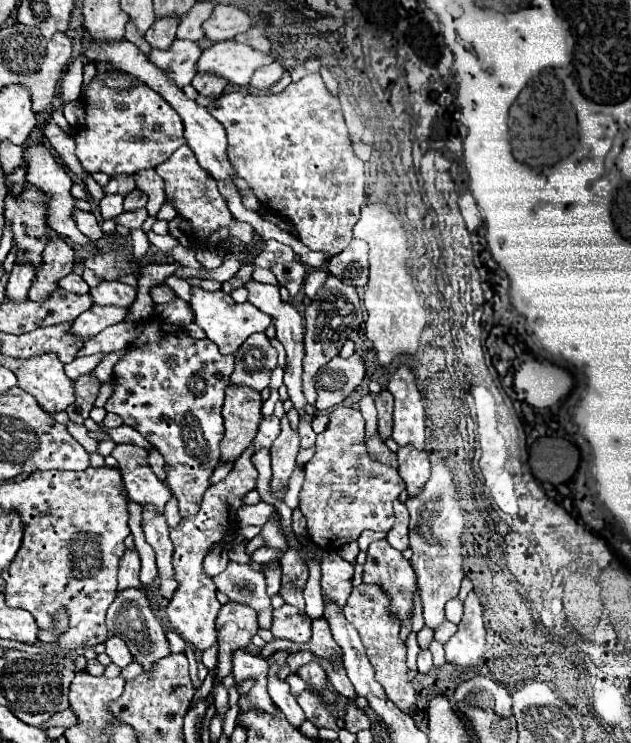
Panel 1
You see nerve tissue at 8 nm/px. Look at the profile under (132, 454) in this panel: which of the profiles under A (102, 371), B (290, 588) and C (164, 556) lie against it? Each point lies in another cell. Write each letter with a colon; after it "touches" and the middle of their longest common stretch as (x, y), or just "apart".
A: apart
B: apart
C: touches (153, 507)

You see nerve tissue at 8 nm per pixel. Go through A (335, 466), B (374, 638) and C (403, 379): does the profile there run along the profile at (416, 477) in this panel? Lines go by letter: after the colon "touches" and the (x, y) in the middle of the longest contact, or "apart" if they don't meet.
A: touches (401, 478)
B: apart
C: touches (409, 444)

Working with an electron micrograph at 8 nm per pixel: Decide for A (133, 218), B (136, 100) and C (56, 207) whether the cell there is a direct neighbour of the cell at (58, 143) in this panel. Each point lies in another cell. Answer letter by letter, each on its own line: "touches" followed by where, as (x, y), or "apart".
A: apart
B: touches (78, 159)
C: touches (61, 162)

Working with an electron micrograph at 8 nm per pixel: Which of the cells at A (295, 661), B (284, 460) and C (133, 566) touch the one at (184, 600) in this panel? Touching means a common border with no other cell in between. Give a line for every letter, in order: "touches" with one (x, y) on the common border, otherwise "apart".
A: apart
B: touches (277, 436)
C: apart

